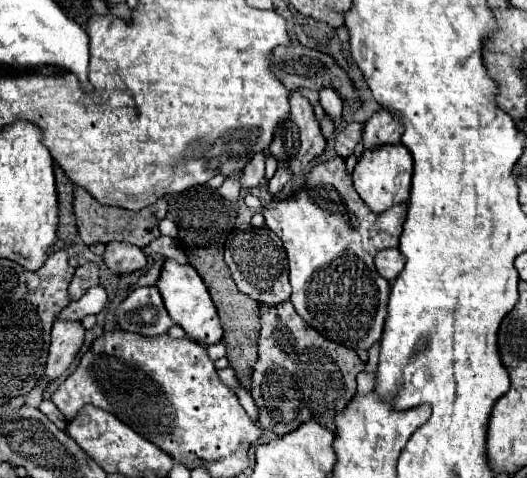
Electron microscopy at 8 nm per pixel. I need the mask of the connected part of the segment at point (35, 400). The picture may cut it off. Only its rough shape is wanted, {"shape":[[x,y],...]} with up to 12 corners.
{"shape":[[42,377],[31,393],[25,395],[25,405],[39,409],[43,389],[48,380]]}

